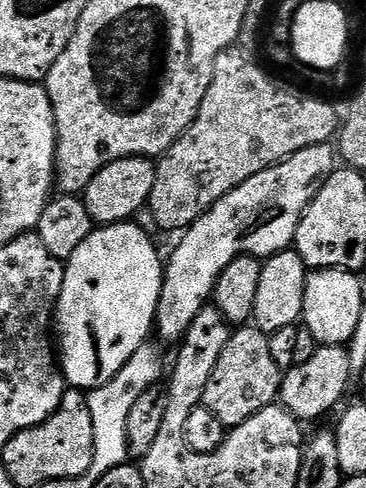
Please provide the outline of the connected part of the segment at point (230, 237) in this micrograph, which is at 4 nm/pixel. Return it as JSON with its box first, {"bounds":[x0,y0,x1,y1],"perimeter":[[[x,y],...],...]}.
{"bounds":[157,143,337,342],"perimeter":[[[330,143],[309,146],[287,160],[274,164],[261,174],[249,178],[241,186],[237,186],[206,212],[197,223],[191,225],[178,237],[179,245],[171,252],[163,274],[163,289],[159,295],[159,314],[157,317],[157,336],[163,340],[178,342],[189,330],[193,318],[203,309],[204,304],[212,299],[215,280],[233,262],[244,254],[266,258],[275,252],[286,252],[295,243],[295,231],[301,222],[304,210],[313,202],[313,198],[321,190],[324,180],[336,171],[337,152]]]}

